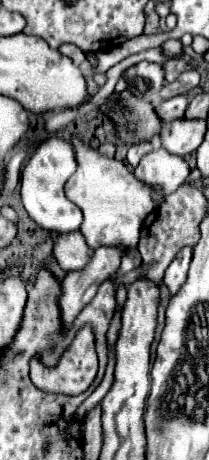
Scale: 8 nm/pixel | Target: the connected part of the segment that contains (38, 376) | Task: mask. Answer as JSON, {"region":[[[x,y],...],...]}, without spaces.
{"region":[[[84,324],[72,344],[62,352],[62,356],[58,358],[58,362],[54,366],[46,366],[40,356],[36,356],[36,360],[32,360],[30,364],[30,376],[32,382],[36,384],[36,388],[44,390],[44,392],[60,392],[60,394],[68,394],[68,396],[78,396],[80,392],[84,392],[86,388],[94,381],[98,371],[98,357],[96,346],[94,346],[94,326]]]}

